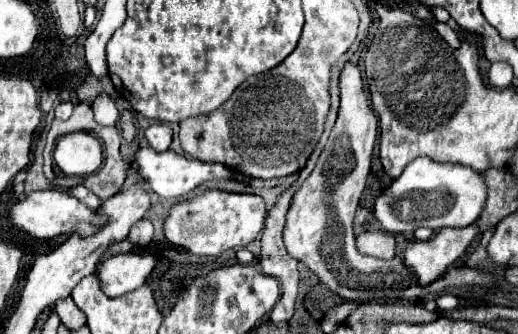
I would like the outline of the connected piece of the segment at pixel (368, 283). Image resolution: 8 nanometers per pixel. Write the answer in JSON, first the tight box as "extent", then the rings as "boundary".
{"extent":[282,63,492,303],"boundary":[[[346,63],[340,75],[340,111],[334,129],[328,137],[324,151],[318,157],[314,171],[302,183],[286,213],[282,239],[288,255],[306,263],[310,271],[314,271],[330,291],[354,303],[376,303],[382,299],[402,299],[402,297],[414,299],[432,293],[442,293],[448,287],[490,285],[492,273],[476,273],[472,269],[458,267],[458,269],[448,269],[446,275],[424,287],[418,283],[412,271],[404,267],[404,261],[400,257],[392,261],[382,261],[362,255],[356,249],[354,231],[350,223],[354,221],[360,195],[366,187],[366,177],[370,171],[376,137],[378,137],[378,119],[364,95],[360,69],[352,63]]]}

